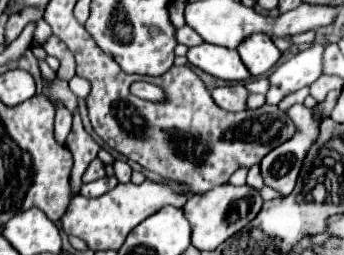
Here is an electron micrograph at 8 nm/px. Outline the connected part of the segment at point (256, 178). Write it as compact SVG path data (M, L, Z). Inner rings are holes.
M252 165L252 167L250 167L246 183L250 183L250 187L254 187L254 189L258 189L258 191L264 187L264 181L262 181L262 173L260 173L260 165Z

